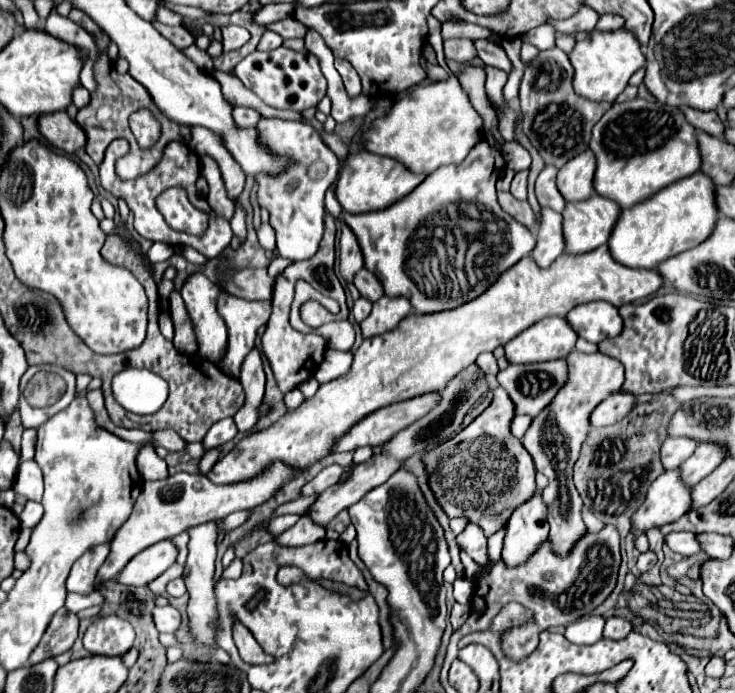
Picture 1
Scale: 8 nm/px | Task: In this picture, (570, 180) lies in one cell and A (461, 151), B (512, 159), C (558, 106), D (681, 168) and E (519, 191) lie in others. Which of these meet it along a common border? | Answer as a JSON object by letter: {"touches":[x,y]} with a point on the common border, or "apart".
{"A":"apart","B":"apart","C":{"touches":[573,157]},"D":{"touches":[595,168]},"E":"apart"}

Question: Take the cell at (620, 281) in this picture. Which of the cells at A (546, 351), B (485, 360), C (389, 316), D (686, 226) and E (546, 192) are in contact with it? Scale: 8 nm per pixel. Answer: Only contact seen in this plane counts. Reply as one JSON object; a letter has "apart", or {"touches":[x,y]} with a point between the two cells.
{"A":{"touches":[534,324]},"B":{"touches":[482,353]},"C":{"touches":[387,332]},"D":{"touches":[624,263]},"E":"apart"}

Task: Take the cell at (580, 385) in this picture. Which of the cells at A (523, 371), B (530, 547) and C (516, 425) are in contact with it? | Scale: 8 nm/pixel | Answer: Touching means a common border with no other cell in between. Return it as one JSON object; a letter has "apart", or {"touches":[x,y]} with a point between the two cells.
{"A":{"touches":[557,390]},"B":{"touches":[547,512]},"C":{"touches":[527,428]}}

